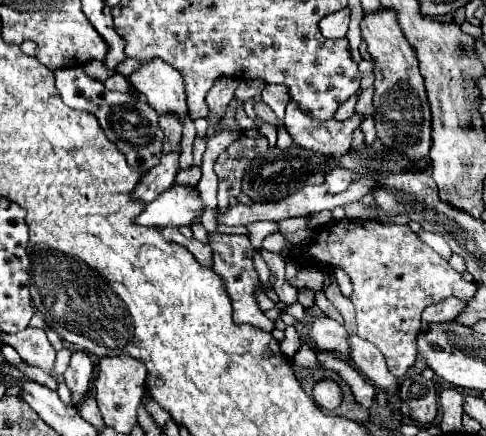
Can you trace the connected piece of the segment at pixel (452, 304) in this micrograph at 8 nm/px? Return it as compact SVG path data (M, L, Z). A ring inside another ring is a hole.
M450 296L434 306L428 306L424 310L424 322L444 322L444 320L452 320L454 316L458 316L462 312L462 308L466 306L468 302L464 300L458 300L456 296Z

